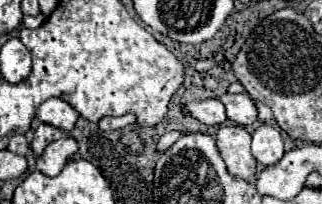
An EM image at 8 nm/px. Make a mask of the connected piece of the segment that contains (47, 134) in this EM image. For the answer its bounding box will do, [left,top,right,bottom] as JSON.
[31,124,67,158]

